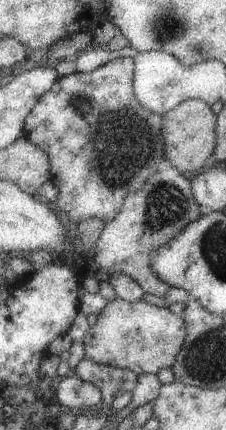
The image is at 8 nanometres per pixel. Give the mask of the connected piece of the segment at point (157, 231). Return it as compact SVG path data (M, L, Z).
M174 167L155 172L140 192L128 194L119 215L106 222L93 251L99 275L128 274L145 292L165 297L172 286L159 277L151 266L151 260L160 247L167 246L172 239L182 234L186 226L201 218L203 212L193 196L193 181L184 178L184 173Z

